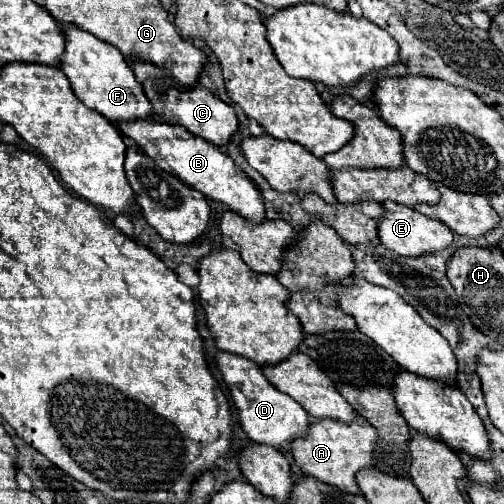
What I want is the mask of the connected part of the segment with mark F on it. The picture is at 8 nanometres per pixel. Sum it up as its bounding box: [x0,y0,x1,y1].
[59,24,151,124]

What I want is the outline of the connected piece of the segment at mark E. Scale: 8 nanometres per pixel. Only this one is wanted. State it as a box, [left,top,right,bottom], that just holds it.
[377,200,453,258]

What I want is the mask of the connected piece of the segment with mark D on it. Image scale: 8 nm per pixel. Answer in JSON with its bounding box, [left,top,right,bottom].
[215,350,311,450]

